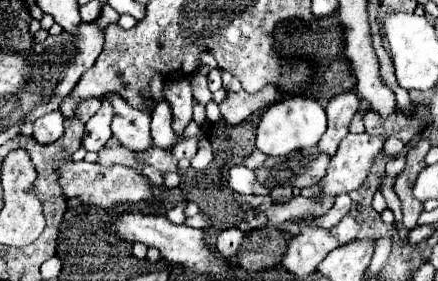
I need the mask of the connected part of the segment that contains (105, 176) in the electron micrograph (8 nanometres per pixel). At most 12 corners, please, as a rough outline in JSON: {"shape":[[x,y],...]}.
{"shape":[[60,161],[66,197],[112,207],[150,197],[130,167]]}

